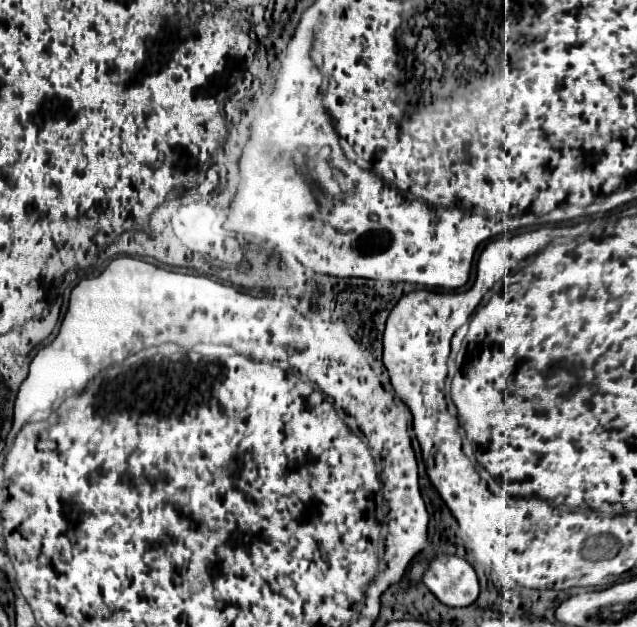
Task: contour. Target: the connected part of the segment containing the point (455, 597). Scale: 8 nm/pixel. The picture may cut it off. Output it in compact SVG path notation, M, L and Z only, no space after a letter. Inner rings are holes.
M437 555L425 575L425 587L449 607L467 607L479 597L479 581L469 561L459 555Z

